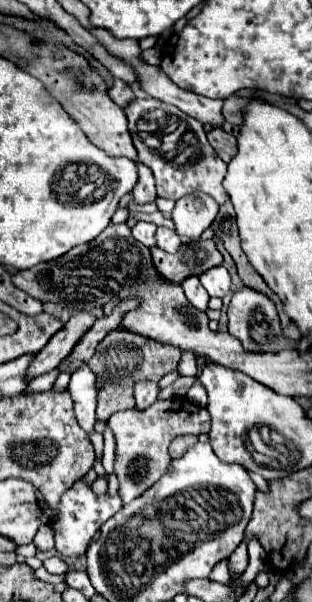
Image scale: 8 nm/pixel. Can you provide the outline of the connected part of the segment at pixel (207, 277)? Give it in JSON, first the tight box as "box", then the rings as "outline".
{"box":[200,267,230,297],"outline":[[[224,267],[208,269],[200,275],[200,283],[204,285],[210,297],[224,297],[230,291],[230,275]]]}

